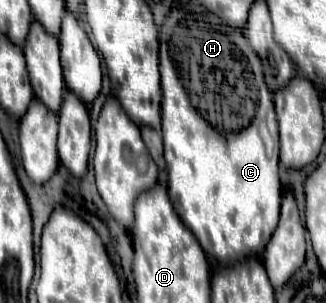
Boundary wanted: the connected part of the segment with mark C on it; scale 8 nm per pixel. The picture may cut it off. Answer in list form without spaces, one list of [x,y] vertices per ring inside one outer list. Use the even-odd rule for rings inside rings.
[[[165,21],[159,32],[159,61],[162,85],[162,135],[164,135],[164,159],[168,169],[168,195],[170,201],[180,215],[180,219],[192,229],[196,239],[208,257],[216,261],[242,259],[248,255],[260,257],[264,245],[272,237],[278,219],[280,219],[280,203],[282,203],[282,185],[279,175],[279,132],[276,116],[276,129],[268,129],[266,123],[250,125],[238,135],[230,135],[232,139],[220,135],[188,101],[186,89],[180,85],[180,77],[176,77],[176,67],[168,55],[168,21]],[[276,141],[276,151],[268,155],[268,147]]]

